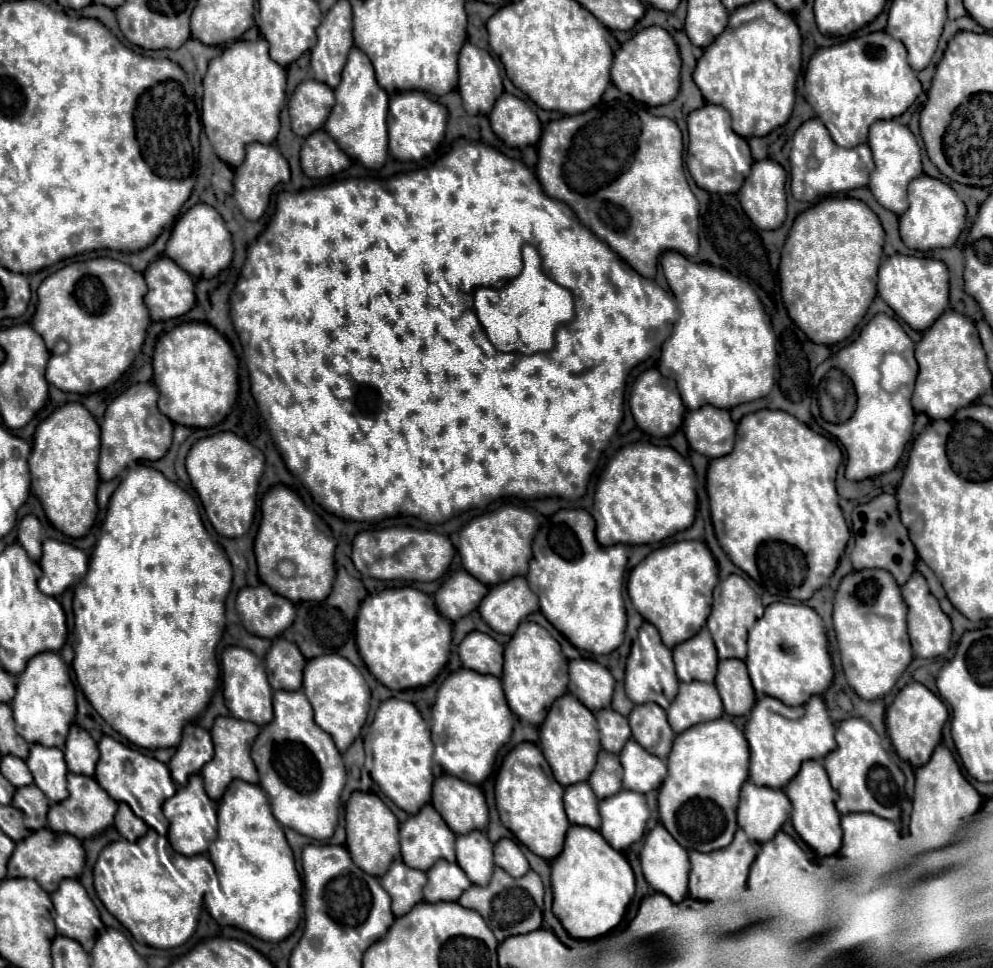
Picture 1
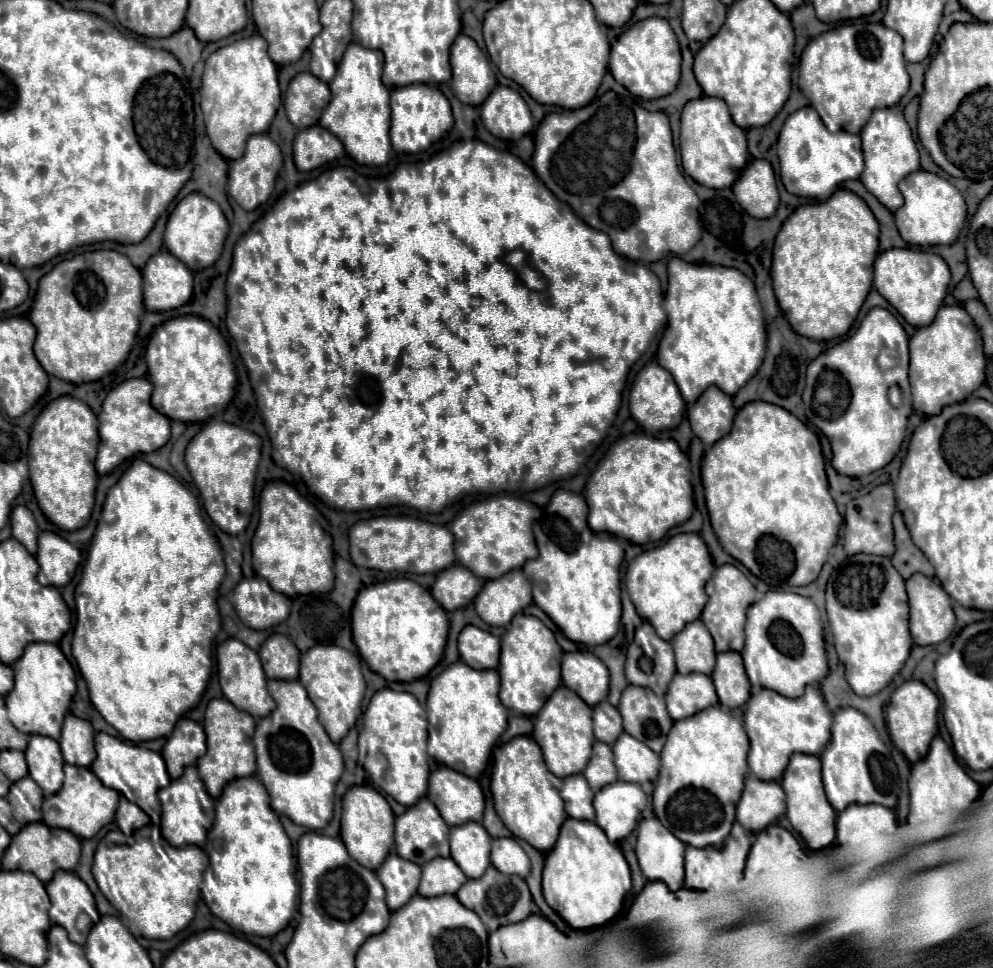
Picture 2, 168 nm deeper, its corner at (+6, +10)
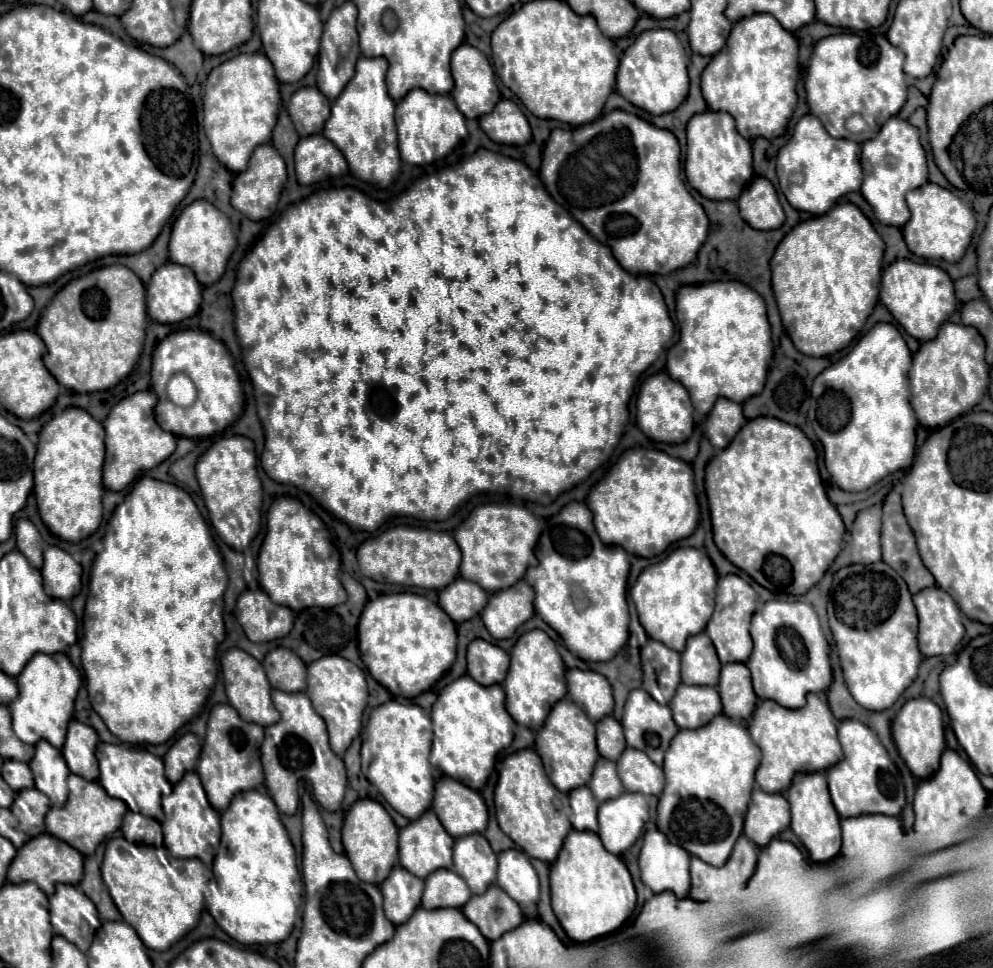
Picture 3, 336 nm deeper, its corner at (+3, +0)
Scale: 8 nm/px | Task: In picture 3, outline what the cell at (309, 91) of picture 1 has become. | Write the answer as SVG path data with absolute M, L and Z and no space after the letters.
M300 88L292 94L288 114L300 136L322 134L324 122L330 114L330 100L318 88Z

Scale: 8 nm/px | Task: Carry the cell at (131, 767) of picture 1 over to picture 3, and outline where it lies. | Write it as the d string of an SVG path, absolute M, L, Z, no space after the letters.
M98 744L96 758L100 762L100 784L102 788L112 796L124 800L133 812L140 812L144 816L150 816L158 822L164 820L161 800L170 795L173 785L164 775L164 762L162 758L150 754L148 750L140 750L128 744Z

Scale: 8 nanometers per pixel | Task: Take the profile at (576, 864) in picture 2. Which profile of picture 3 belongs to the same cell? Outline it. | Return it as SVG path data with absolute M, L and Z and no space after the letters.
M570 830L550 872L552 908L566 934L576 942L590 942L610 934L634 912L636 890L620 856L604 850L598 834Z

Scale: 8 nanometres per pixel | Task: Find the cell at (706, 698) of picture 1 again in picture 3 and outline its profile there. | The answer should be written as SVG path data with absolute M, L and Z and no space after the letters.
M680 684L670 702L670 710L678 728L700 728L722 712L720 694L712 686Z

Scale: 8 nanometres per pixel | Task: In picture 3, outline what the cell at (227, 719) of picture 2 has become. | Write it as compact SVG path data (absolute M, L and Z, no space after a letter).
M216 704L208 718L208 734L202 746L202 756L196 772L206 790L208 802L224 812L232 796L240 790L252 790L264 784L264 772L260 762L260 746L264 740L264 728L260 724L244 722L230 704Z

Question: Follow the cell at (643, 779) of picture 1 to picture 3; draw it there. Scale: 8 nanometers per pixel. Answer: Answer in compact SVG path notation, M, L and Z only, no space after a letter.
M626 748L624 754L618 758L618 776L626 792L658 796L664 788L662 768L636 748Z

